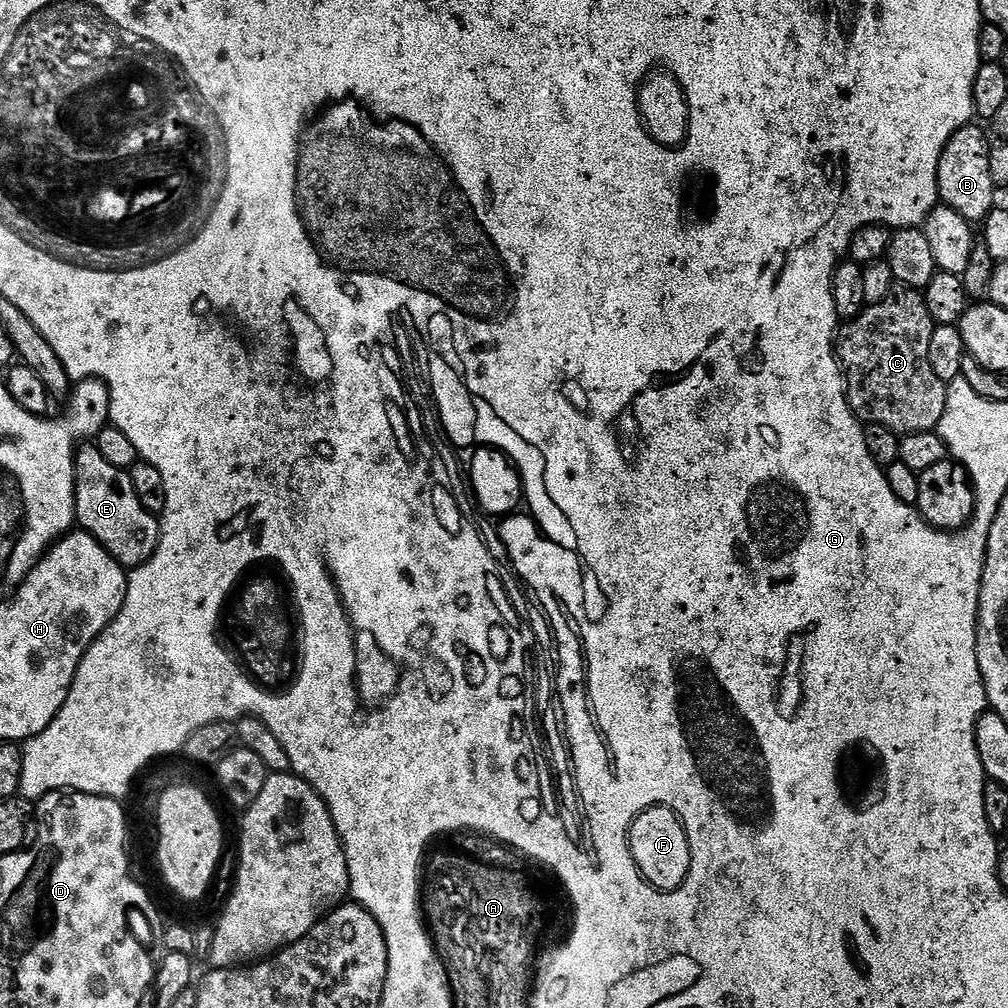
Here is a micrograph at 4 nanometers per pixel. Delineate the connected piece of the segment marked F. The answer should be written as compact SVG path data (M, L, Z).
M647 808L645 812L639 813L629 823L628 826L628 845L632 861L638 866L638 870L644 876L644 881L658 889L659 892L673 892L678 890L686 882L688 871L694 866L694 844L688 841L688 832L684 829L681 817L669 808Z

